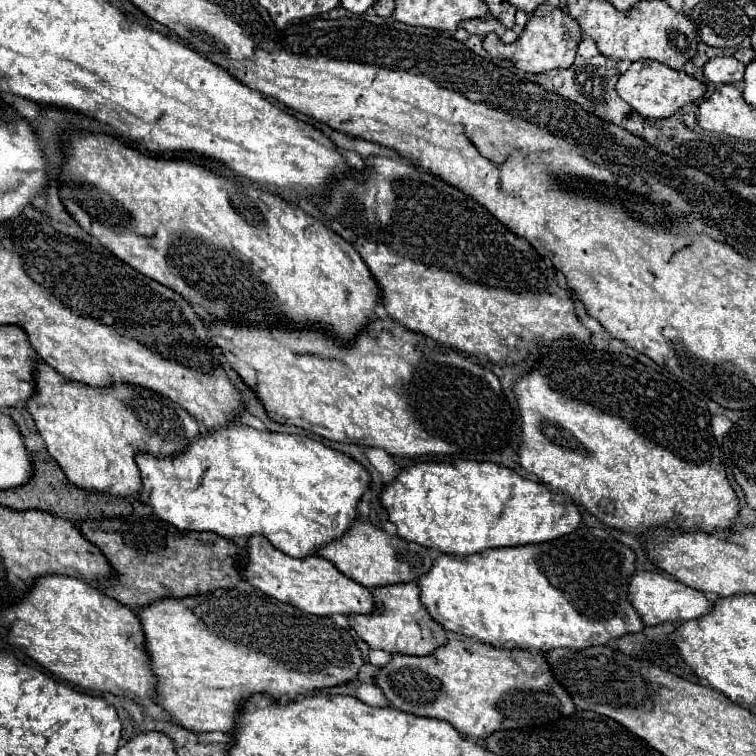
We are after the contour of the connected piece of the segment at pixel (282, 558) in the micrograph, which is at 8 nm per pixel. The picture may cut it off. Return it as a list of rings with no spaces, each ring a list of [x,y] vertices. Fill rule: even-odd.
[[[254,537],[248,543],[248,565],[244,571],[244,577],[250,585],[258,587],[266,595],[280,599],[282,603],[290,603],[306,613],[312,615],[370,615],[376,609],[376,601],[372,597],[372,591],[352,579],[348,579],[344,573],[340,573],[330,561],[324,557],[312,555],[310,559],[294,559],[282,551],[278,551],[272,543],[266,543],[262,537]]]

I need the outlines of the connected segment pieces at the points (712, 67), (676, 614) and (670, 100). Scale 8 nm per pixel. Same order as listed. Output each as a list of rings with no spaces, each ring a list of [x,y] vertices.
[[[716,57],[716,59],[710,59],[706,65],[704,65],[704,77],[706,81],[714,83],[714,85],[738,85],[742,87],[744,83],[744,63],[736,61],[734,57]]]
[[[636,571],[634,579],[630,579],[630,601],[634,603],[636,611],[642,615],[646,625],[660,625],[660,623],[684,623],[692,619],[700,619],[702,615],[708,615],[714,607],[710,599],[706,599],[704,593],[670,579],[658,571]]]
[[[636,61],[628,67],[626,73],[620,75],[620,79],[616,83],[616,91],[640,115],[650,117],[650,119],[666,119],[666,117],[672,117],[684,105],[690,105],[690,103],[696,103],[698,99],[702,99],[706,93],[706,85],[700,83],[698,79],[690,77],[684,71],[674,71],[674,69],[666,67],[664,63]]]

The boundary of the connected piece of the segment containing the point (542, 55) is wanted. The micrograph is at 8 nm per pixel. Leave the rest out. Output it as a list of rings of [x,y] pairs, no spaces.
[[[544,3],[542,7],[538,7],[538,11],[532,13],[522,35],[514,43],[506,45],[494,33],[488,33],[482,45],[492,57],[508,59],[524,73],[548,73],[552,69],[566,69],[574,63],[580,39],[582,39],[582,33],[578,23],[574,23],[574,19],[570,19],[570,15],[560,11],[558,7]]]

